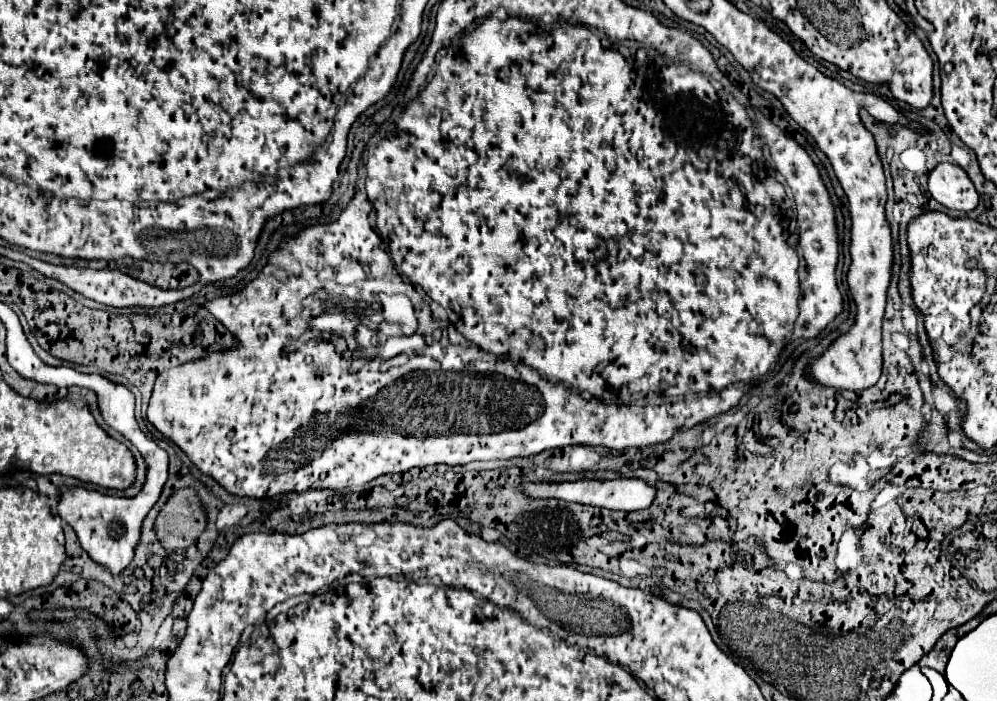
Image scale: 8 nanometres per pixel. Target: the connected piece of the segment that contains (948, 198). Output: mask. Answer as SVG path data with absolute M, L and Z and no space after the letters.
M938 163L928 177L932 197L956 211L968 213L978 205L978 193L966 171L954 163Z

